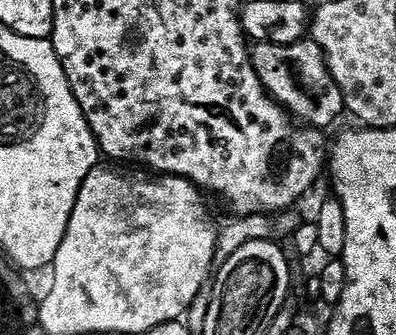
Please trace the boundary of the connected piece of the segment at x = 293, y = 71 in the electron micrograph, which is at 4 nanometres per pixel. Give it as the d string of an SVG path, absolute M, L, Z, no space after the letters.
M311 37L299 39L290 45L253 42L250 54L258 81L293 119L309 127L328 129L339 115L345 114L342 93L334 77L330 77L324 50Z

